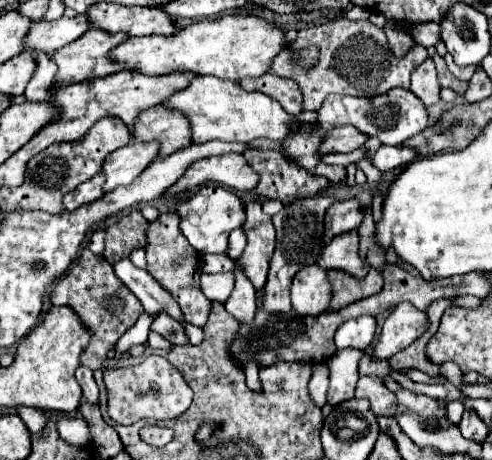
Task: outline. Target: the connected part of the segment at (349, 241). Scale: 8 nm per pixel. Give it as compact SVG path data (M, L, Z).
M356 229L334 237L330 245L322 249L318 265L326 269L342 269L354 277L364 277L370 271L370 265L364 263L358 255L358 241L360 239Z

